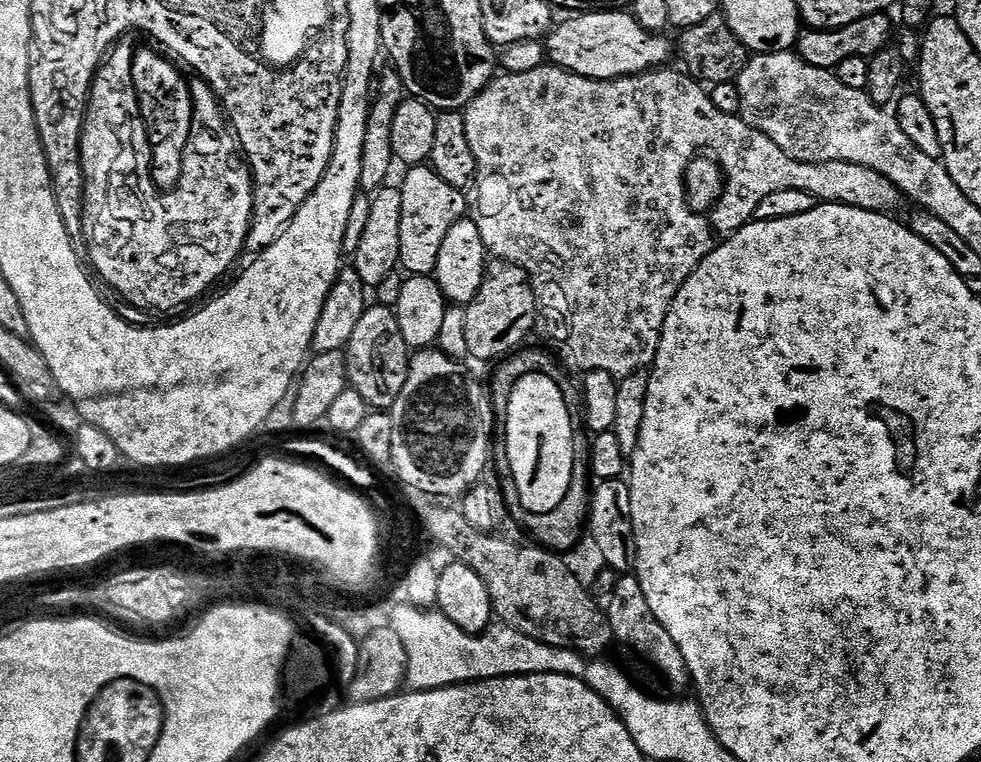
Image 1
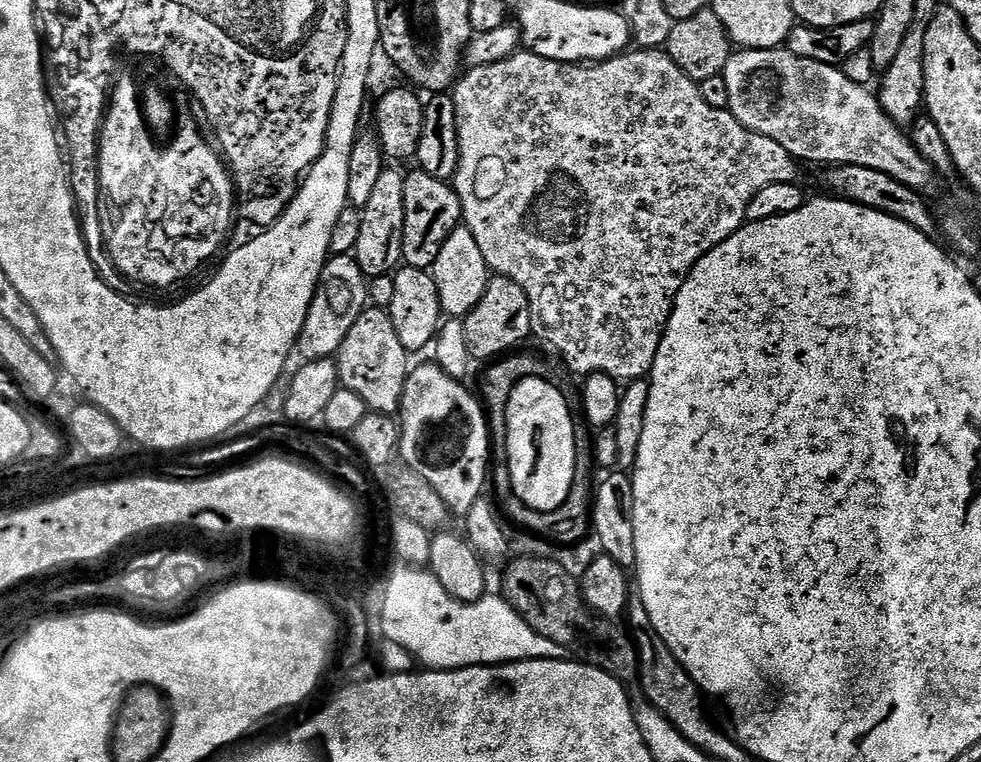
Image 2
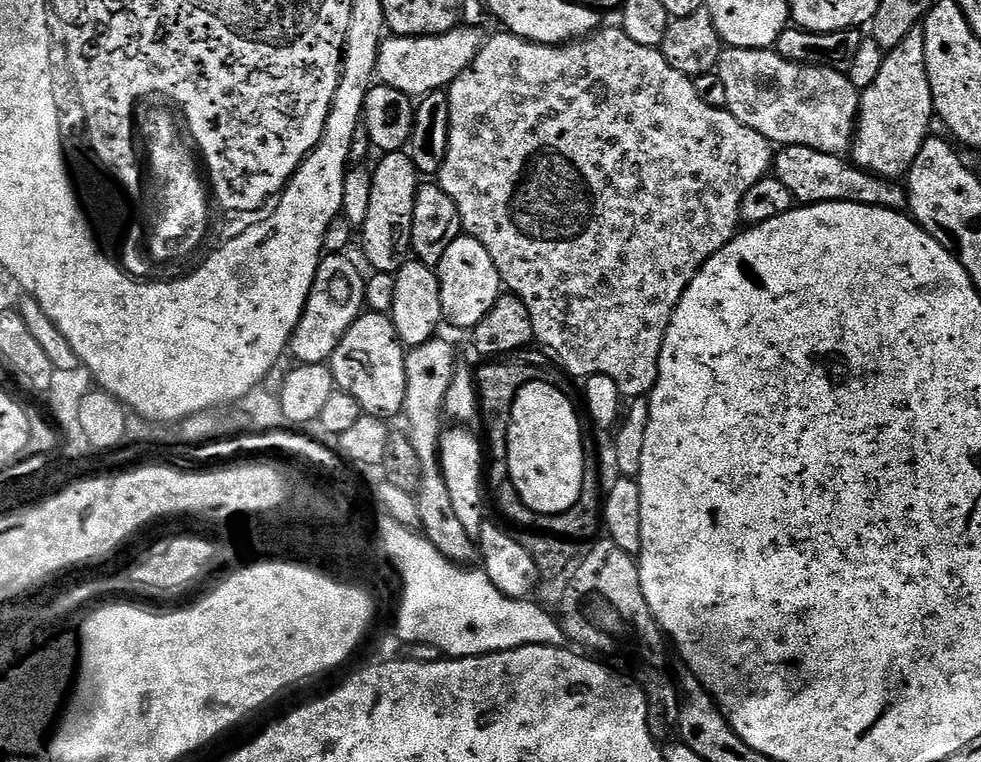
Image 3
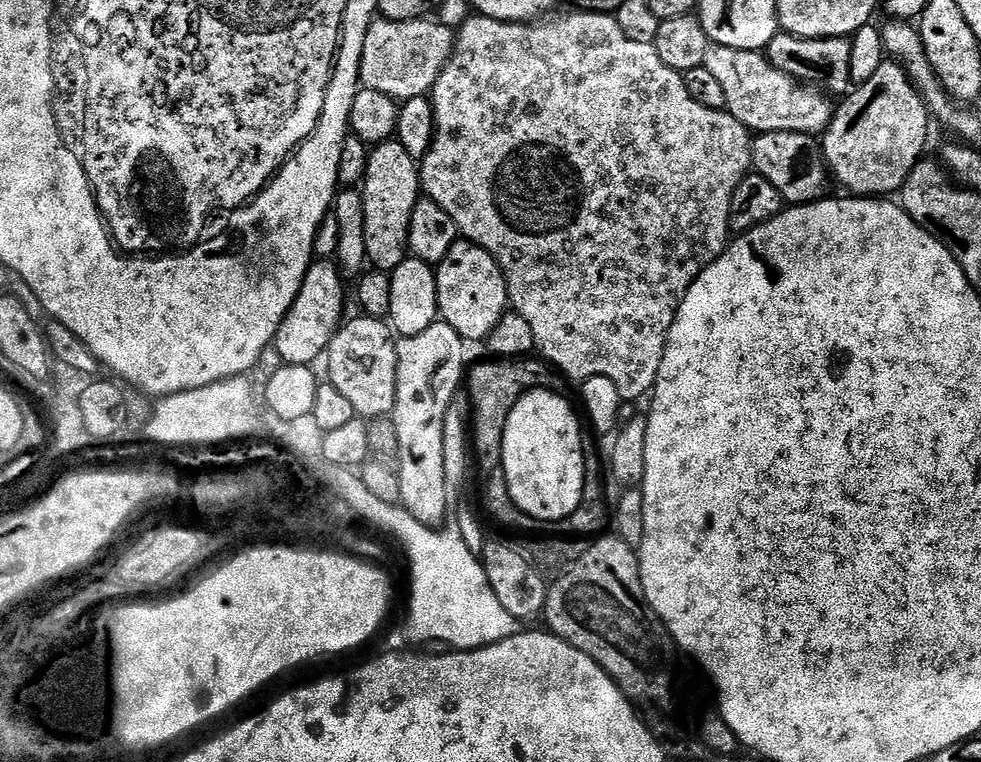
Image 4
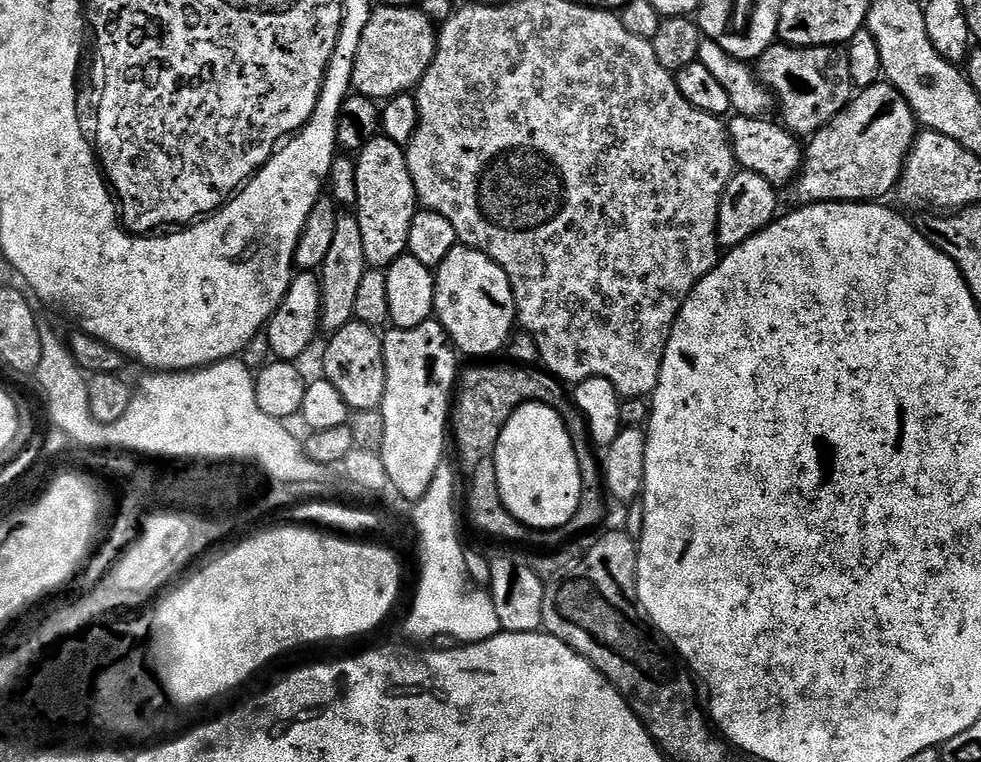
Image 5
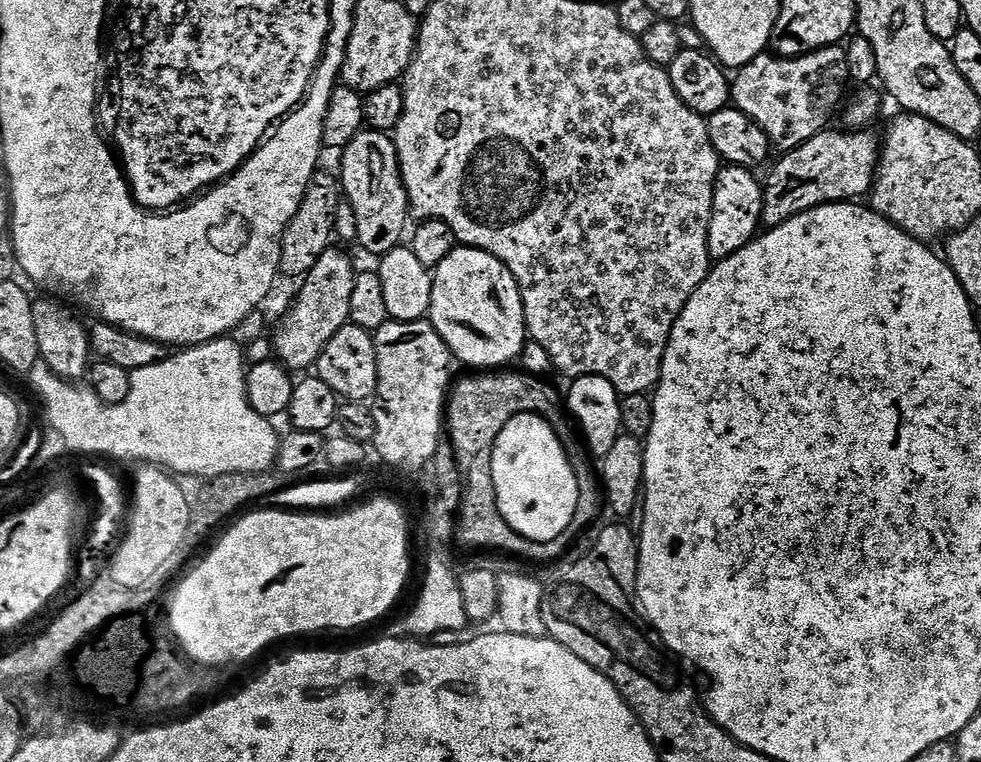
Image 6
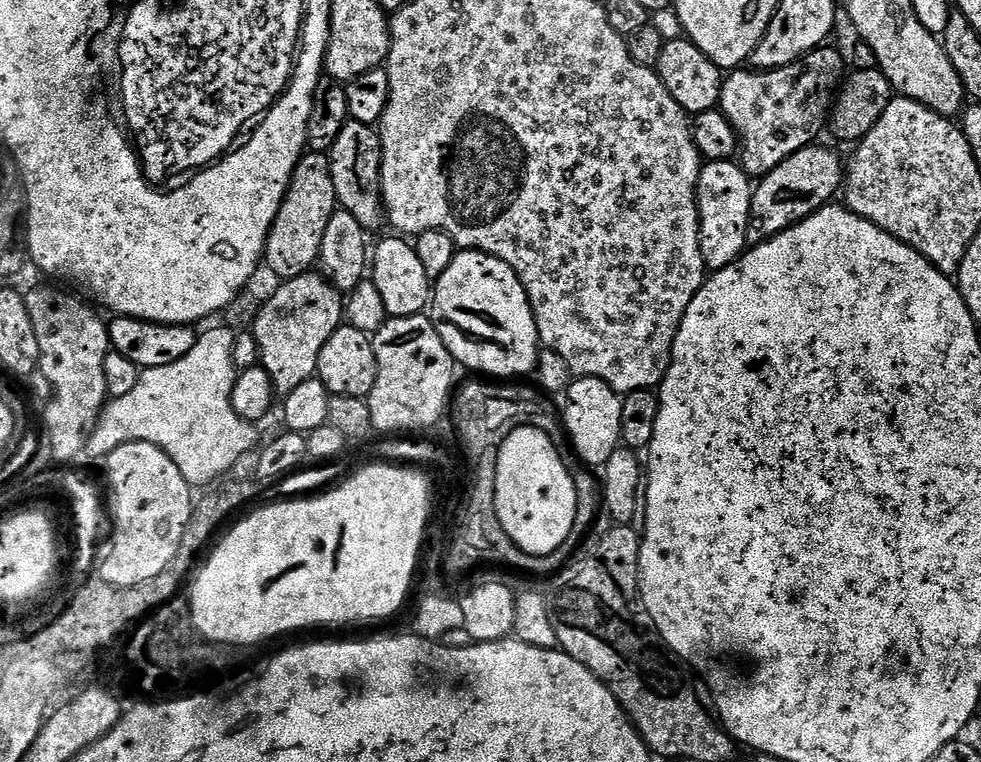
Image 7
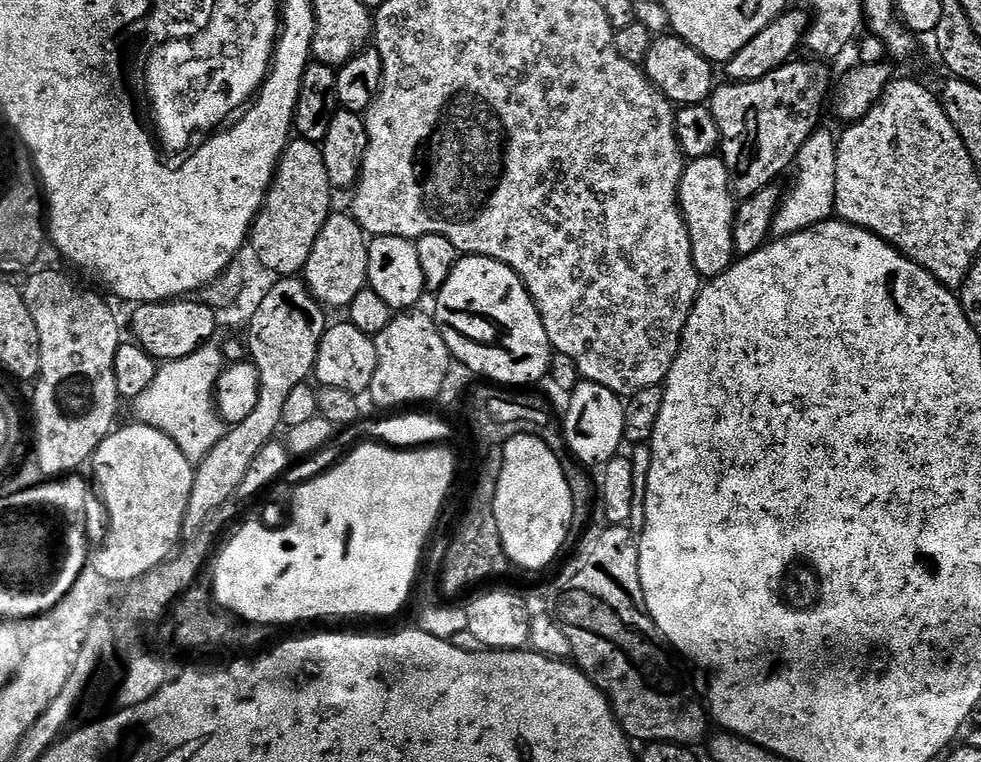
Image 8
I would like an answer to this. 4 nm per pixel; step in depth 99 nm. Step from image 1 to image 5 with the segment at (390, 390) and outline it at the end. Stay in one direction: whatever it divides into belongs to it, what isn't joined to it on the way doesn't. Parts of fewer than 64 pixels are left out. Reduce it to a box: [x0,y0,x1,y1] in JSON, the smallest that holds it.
[323,322,386,412]

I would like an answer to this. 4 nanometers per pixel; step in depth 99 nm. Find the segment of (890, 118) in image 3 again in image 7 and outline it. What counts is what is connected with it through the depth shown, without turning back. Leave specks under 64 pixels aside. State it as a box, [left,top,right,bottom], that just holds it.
[747,144,844,247]

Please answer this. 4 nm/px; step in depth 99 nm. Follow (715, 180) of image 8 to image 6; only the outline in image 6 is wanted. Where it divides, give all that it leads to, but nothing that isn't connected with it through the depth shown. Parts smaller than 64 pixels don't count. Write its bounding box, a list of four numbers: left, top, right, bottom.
[708,167,765,261]

